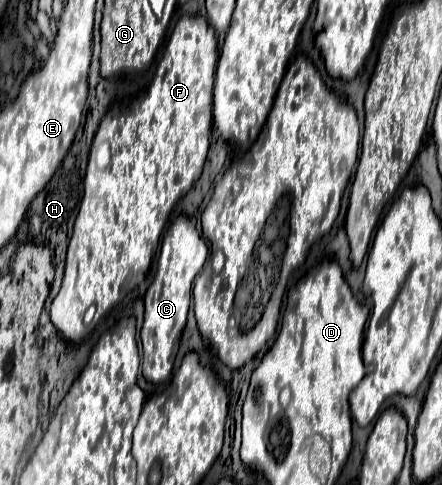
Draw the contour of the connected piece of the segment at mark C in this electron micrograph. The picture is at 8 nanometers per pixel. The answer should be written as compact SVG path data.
M185 215L177 217L177 221L167 229L159 255L159 269L145 293L145 321L141 329L143 343L143 377L151 383L161 383L169 379L173 371L175 353L179 347L181 333L185 329L189 305L191 305L191 289L197 273L205 265L209 255L207 243L197 233L191 219Z

